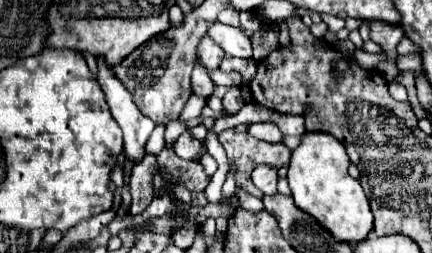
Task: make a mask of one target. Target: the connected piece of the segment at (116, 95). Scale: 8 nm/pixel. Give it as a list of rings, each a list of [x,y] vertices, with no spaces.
[[[102,56],[98,58],[98,82],[106,94],[114,120],[118,122],[118,126],[124,132],[126,160],[130,160],[132,164],[142,162],[144,146],[154,130],[154,122],[136,108],[136,104],[132,102],[132,94],[128,94],[128,90],[114,76],[112,68],[104,62]]]

